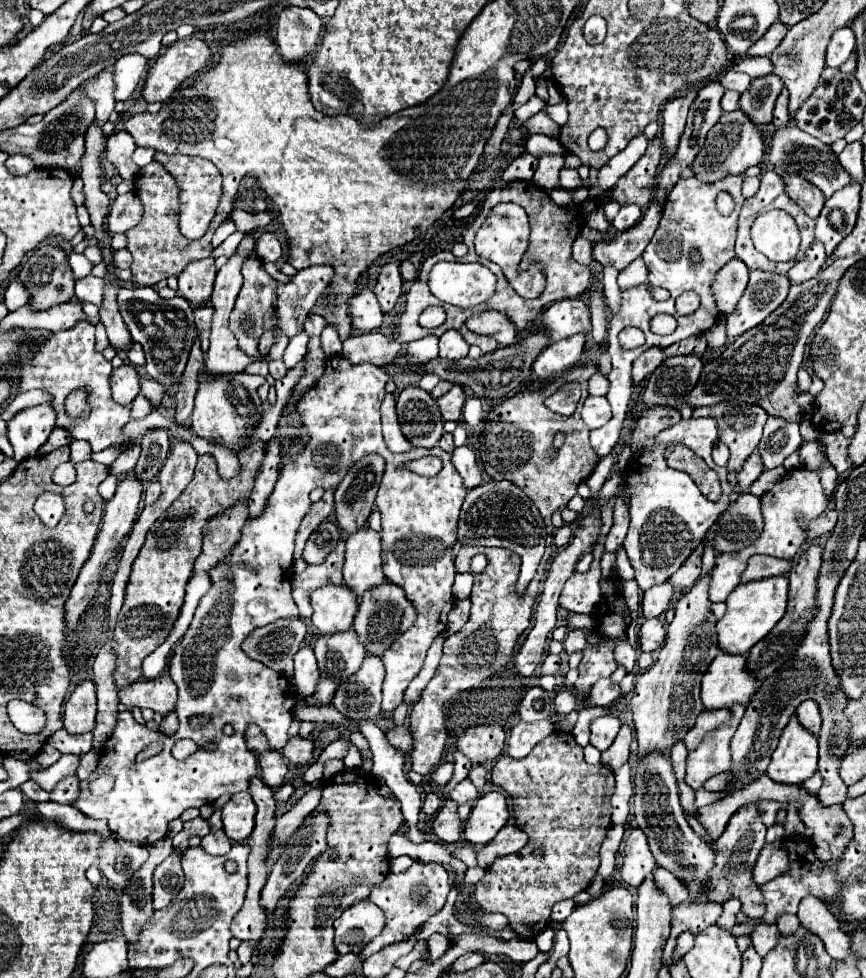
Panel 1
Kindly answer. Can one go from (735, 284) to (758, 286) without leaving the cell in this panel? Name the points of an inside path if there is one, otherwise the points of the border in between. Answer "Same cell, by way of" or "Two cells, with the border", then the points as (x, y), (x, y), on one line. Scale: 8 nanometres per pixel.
Two cells, with the border (726, 318), (733, 313), (739, 299), (743, 296), (748, 285), (750, 270)

